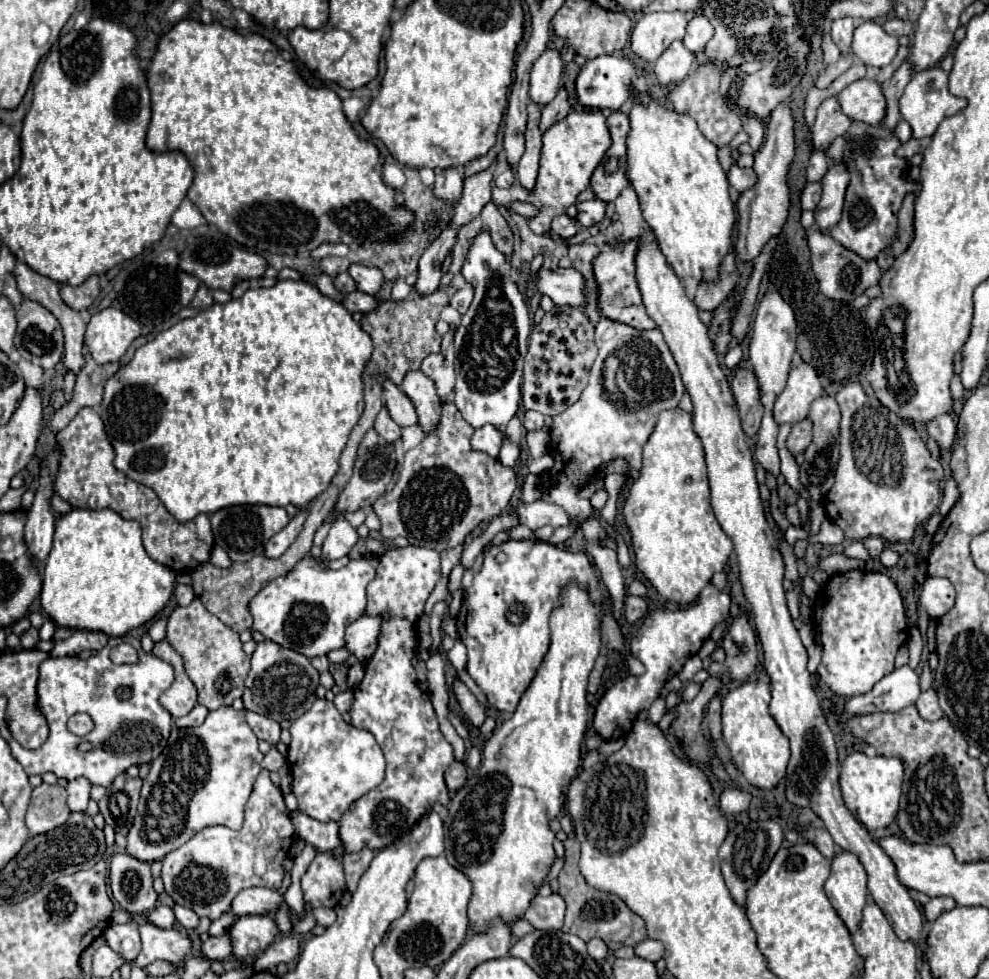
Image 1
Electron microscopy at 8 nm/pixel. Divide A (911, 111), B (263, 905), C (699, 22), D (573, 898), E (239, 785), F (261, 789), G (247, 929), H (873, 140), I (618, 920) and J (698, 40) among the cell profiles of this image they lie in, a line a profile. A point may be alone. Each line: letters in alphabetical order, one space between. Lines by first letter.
A
B
C J
D I
E
F
G
H

